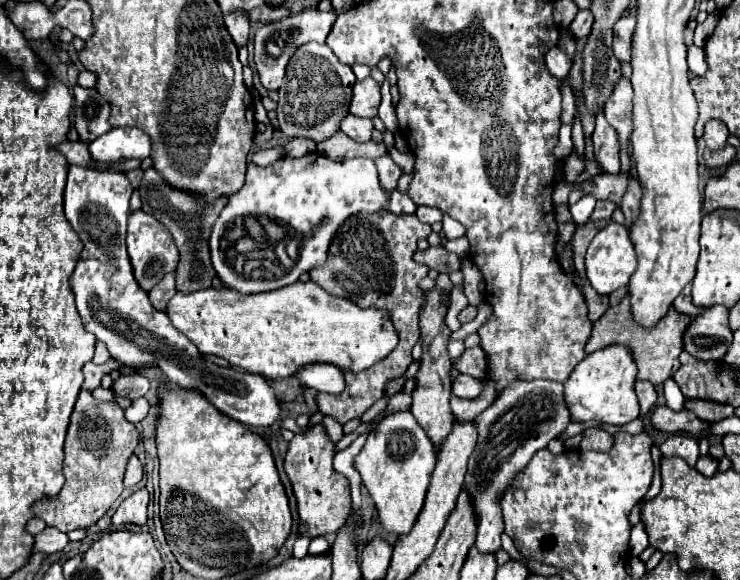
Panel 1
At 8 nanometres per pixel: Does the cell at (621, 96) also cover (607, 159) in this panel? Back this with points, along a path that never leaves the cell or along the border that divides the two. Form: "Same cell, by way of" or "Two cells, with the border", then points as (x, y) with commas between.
Two cells, with the border (603, 108), (608, 123), (616, 130), (616, 133), (619, 137), (621, 161), (621, 171), (619, 173)

